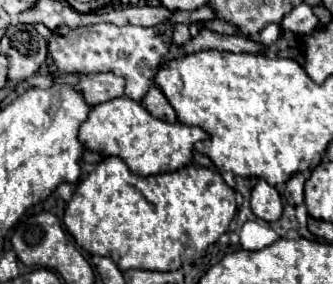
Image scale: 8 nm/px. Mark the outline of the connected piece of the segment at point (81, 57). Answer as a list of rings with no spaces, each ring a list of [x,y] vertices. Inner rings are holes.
[[[164,22],[152,28],[144,26],[114,26],[114,24],[94,24],[82,28],[56,28],[50,54],[60,72],[112,72],[124,78],[124,96],[132,100],[142,100],[148,88],[152,86],[152,74],[156,74],[158,64],[162,62],[164,54],[170,50],[172,42],[172,26]]]

